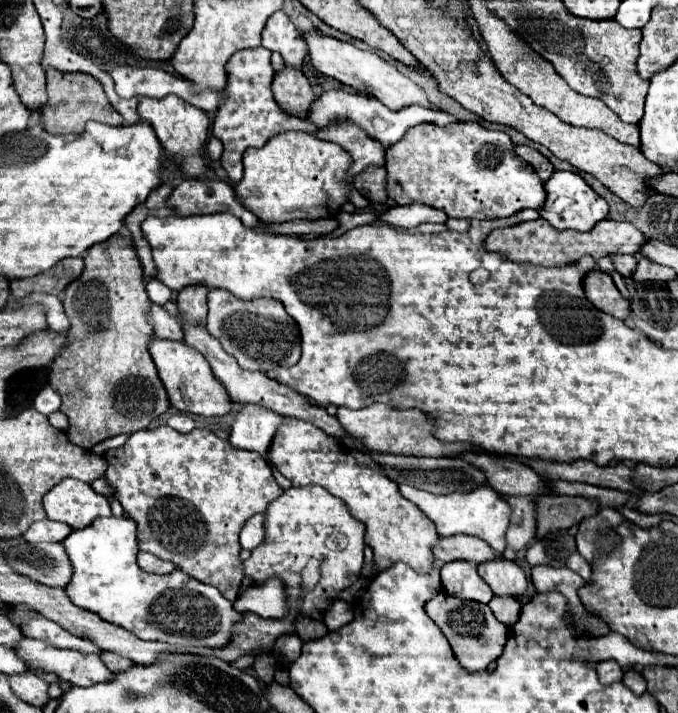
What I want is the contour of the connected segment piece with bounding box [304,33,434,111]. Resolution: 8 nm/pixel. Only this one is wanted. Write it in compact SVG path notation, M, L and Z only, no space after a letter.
M318 33L304 35L304 39L308 43L308 55L312 59L312 65L320 73L324 73L324 75L328 75L328 77L332 77L332 79L336 79L336 81L340 81L340 83L344 83L344 85L348 85L356 91L362 91L366 95L376 97L378 101L382 101L392 111L400 111L400 109L410 107L410 105L420 105L420 107L426 107L426 109L434 109L434 105L428 101L422 87L418 87L412 79L402 75L394 65L386 63L376 53L362 51L352 43L336 41L332 37L324 37L324 35L318 35Z

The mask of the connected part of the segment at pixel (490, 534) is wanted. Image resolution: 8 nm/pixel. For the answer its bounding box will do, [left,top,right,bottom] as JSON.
[398,485,510,553]

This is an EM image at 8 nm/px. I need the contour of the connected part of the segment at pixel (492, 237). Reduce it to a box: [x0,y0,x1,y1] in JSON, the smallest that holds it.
[486,219,648,265]

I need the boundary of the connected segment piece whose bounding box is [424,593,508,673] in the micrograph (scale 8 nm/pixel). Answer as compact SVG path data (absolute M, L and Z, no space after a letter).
M438 593L434 599L430 599L426 603L424 609L426 609L428 617L442 629L458 663L468 673L480 673L480 671L488 669L490 663L494 663L502 655L504 645L508 641L508 629L500 621L496 621L496 617L492 615L488 605L470 603L470 601L464 603L462 599L448 597L446 593Z

